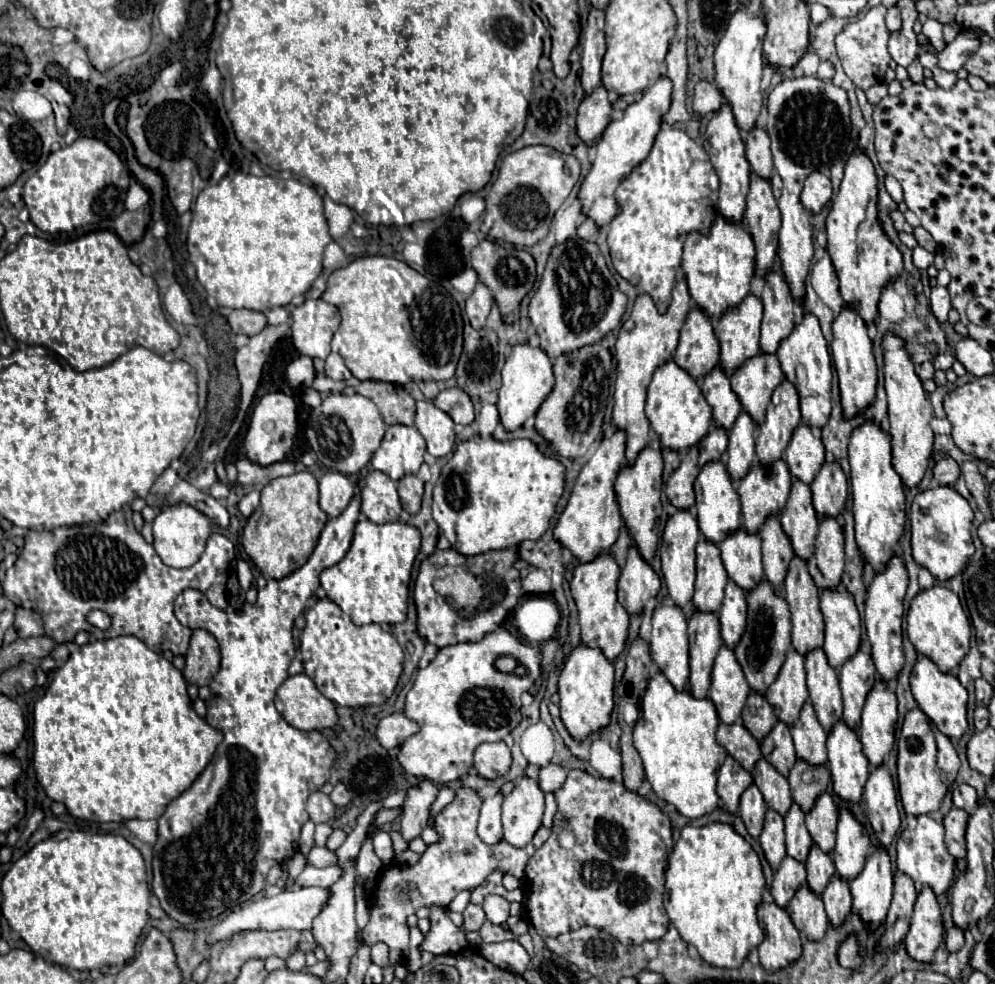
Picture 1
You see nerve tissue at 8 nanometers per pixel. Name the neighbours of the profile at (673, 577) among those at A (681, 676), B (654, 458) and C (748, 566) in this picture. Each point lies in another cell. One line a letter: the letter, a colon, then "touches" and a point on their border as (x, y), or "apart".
A: touches (676, 604)
B: touches (659, 542)
C: apart

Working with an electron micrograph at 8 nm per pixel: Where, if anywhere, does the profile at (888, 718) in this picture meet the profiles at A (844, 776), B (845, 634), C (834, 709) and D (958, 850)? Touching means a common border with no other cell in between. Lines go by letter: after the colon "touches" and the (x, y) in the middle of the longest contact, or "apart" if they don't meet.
A: touches (862, 748)
B: apart
C: apart
D: apart

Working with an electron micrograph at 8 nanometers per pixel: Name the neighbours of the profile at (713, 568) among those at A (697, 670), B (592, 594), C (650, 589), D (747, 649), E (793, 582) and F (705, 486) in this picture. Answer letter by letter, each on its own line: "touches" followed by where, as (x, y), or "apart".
A: touches (700, 610)
B: apart
C: apart
D: apart
E: apart
F: touches (709, 539)

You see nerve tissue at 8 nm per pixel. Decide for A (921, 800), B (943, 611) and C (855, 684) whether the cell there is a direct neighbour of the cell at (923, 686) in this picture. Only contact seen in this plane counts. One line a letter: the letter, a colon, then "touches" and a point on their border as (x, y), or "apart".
A: touches (934, 725)
B: touches (935, 663)
C: apart

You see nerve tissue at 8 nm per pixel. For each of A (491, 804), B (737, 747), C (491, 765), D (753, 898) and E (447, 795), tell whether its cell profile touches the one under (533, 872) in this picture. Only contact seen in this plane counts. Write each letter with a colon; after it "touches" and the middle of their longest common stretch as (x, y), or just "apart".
A: apart
B: apart
C: apart
D: touches (664, 882)
E: apart

